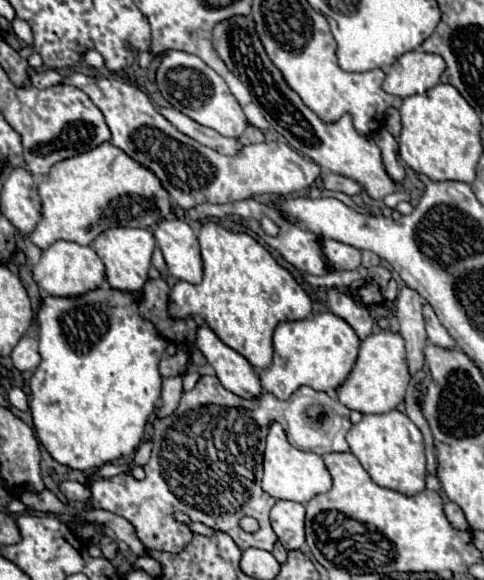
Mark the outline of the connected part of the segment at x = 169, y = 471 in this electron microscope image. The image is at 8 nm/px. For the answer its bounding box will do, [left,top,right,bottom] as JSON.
[89,375,351,551]

